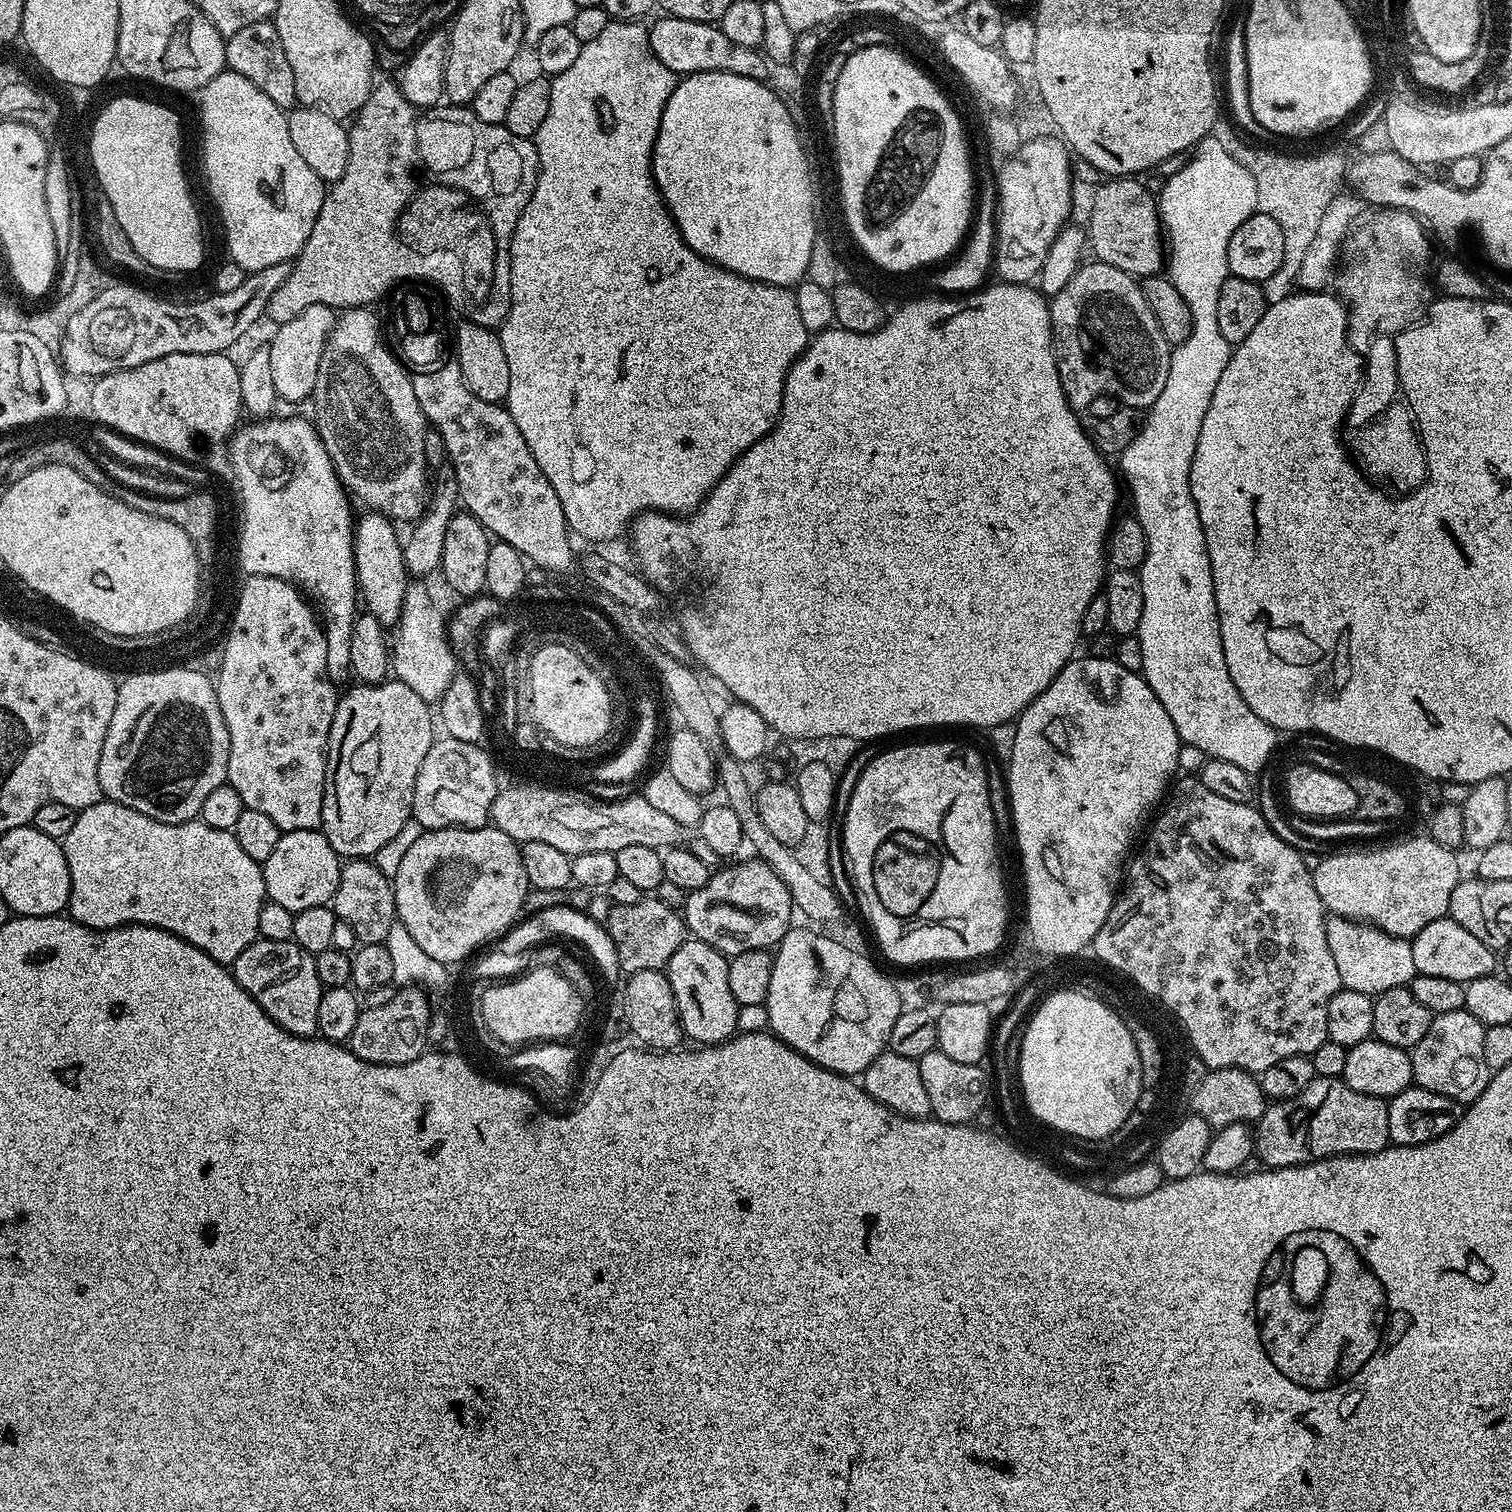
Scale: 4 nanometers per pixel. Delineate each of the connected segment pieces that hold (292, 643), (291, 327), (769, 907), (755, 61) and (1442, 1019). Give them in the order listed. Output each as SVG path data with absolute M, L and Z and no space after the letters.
M248 576L243 583L244 598L234 605L220 673L214 676L218 706L230 734L226 783L238 790L245 808L267 814L284 832L317 830L322 825L328 739L338 699L337 685L326 670L324 629L313 605L292 584L273 576Z
M321 304L306 306L306 310L298 314L298 318L290 318L290 322L275 329L276 333L273 334L272 341L266 344L266 349L270 356L271 381L274 382L277 397L289 400L292 404L307 401L311 397L323 348L328 345L328 338L337 317L333 309Z
M768 863L756 864L740 864L725 872L713 871L706 886L687 893L684 902L682 915L689 933L729 958L779 945L793 923L792 892L786 882Z
M659 17L654 26L649 27L648 41L652 53L671 72L680 76L693 72L722 72L738 74L739 77L767 81L770 64L759 50L740 46L730 41L716 24L690 22L689 19Z
M1463 1008L1433 1015L1430 1030L1426 1030L1422 1042L1410 1050L1415 1087L1434 1090L1434 1094L1446 1094L1446 1098L1454 1098L1461 1106L1474 1103L1482 1090L1486 1090L1490 1075L1486 1058L1482 1058L1484 1029L1484 1024Z

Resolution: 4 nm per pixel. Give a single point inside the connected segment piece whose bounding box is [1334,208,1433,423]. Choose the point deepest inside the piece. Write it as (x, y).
(1381, 273)

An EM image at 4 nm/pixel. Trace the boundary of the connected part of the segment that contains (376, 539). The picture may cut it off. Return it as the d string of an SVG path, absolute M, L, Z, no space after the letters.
M368 510L365 513L365 516L361 520L359 517L355 521L354 539L352 542L354 558L356 559L356 586L358 596L366 611L374 618L378 618L380 624L392 626L400 618L402 602L406 598L406 590L410 583L410 575L404 561L404 545L401 537L396 537L397 525L392 520L377 511Z

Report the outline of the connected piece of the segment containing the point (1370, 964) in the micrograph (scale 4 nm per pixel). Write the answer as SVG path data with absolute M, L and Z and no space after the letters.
M1333 914L1325 919L1324 925L1326 942L1334 963L1338 965L1338 978L1343 987L1375 998L1391 988L1411 985L1418 975L1414 966L1414 950L1405 937L1391 936L1371 924Z

